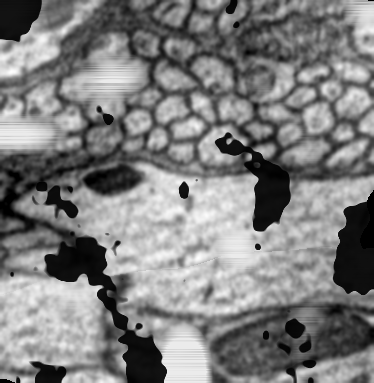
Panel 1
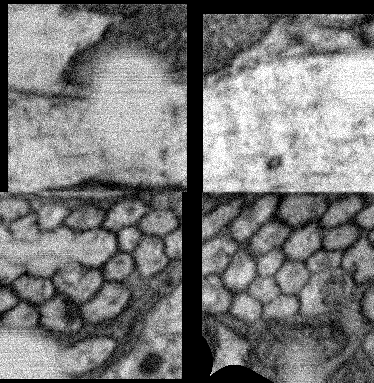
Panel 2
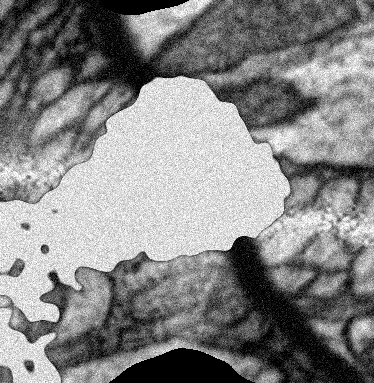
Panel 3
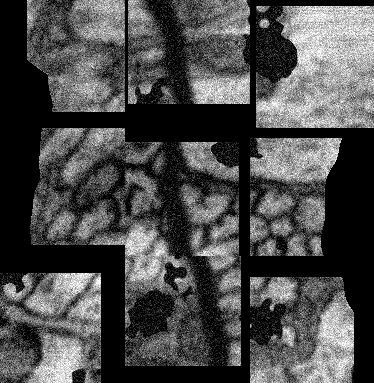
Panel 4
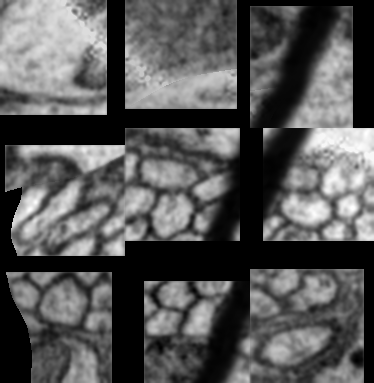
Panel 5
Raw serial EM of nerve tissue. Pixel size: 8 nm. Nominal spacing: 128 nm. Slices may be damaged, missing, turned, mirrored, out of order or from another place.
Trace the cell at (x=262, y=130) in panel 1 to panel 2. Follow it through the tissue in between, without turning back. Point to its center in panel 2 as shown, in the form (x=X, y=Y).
(x=340, y=239)

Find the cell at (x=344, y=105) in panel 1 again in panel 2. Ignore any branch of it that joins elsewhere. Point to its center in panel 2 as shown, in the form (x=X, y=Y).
(x=243, y=270)

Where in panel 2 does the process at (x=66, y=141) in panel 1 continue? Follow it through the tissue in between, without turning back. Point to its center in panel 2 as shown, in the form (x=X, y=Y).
(x=127, y=213)

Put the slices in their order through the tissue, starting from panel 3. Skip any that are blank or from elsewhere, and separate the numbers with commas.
3, 4, 5, 2, 1

